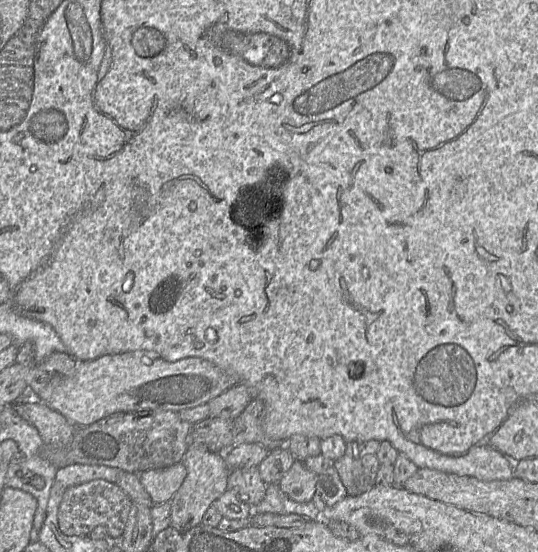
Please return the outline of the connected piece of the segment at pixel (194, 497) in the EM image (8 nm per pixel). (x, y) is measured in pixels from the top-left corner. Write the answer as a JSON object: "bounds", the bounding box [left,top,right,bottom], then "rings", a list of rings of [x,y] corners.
{"bounds":[168,444,230,532],"rings":[[[190,444],[181,462],[187,474],[168,502],[171,506],[170,526],[184,532],[199,525],[207,509],[227,490],[230,470],[226,465],[224,453],[211,452],[201,444]]]}

